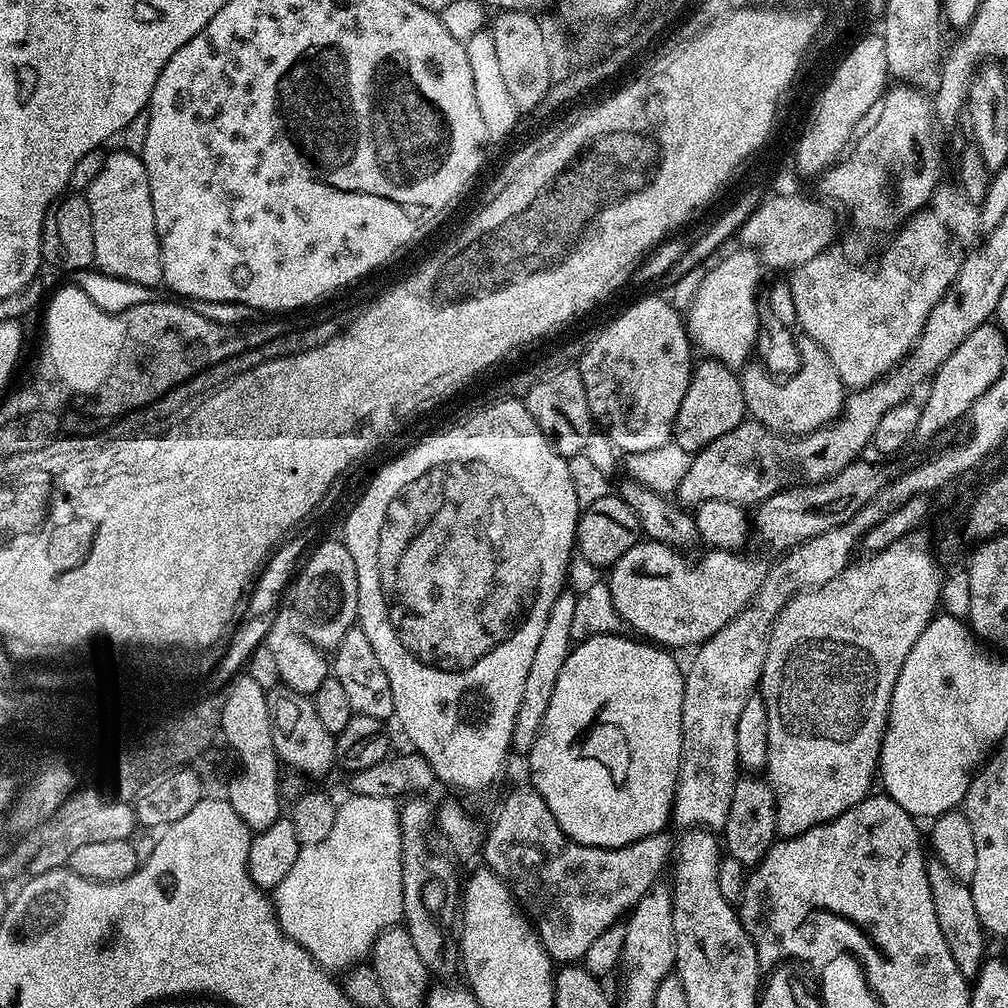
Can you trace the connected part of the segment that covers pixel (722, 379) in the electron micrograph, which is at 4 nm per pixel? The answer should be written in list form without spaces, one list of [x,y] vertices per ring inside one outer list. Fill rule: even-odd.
[[[704,358],[701,361],[692,369],[692,381],[688,384],[686,398],[682,398],[682,406],[678,406],[676,424],[672,427],[674,442],[689,454],[699,452],[714,442],[714,438],[722,438],[722,434],[730,434],[730,430],[746,419],[739,375],[717,360]]]

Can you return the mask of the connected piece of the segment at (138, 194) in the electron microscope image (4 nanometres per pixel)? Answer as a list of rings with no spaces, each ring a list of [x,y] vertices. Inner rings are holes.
[[[109,151],[105,155],[104,165],[98,173],[98,178],[94,178],[94,182],[90,182],[90,186],[86,189],[86,199],[90,206],[94,226],[95,267],[108,276],[155,289],[163,281],[164,275],[162,274],[158,230],[154,226],[154,202],[150,198],[150,182],[143,159],[134,152]]]

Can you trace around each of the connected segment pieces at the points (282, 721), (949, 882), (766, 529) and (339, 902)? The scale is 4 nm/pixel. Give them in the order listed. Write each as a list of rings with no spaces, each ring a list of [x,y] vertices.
[[[277,686],[268,692],[268,705],[272,719],[274,750],[280,756],[281,765],[297,768],[308,776],[324,776],[336,764],[336,742],[322,727],[322,721],[314,710],[310,696],[303,696],[294,690]]]
[[[935,858],[928,860],[928,881],[930,898],[934,898],[934,914],[938,914],[938,926],[942,929],[942,938],[946,938],[946,946],[950,946],[954,966],[962,970],[969,982],[975,981],[986,959],[986,933],[978,918],[978,910],[974,907],[972,889],[965,881],[954,878],[954,874],[950,874],[950,870],[946,870],[946,866],[942,866],[942,862]]]
[[[861,458],[846,466],[846,470],[831,476],[829,480],[783,488],[782,491],[755,505],[755,535],[757,532],[761,542],[766,547],[773,548],[776,554],[783,554],[796,545],[818,534],[826,534],[826,530],[834,530],[834,526],[842,526],[842,522],[854,518],[854,514],[858,514],[858,510],[862,510],[866,502],[874,499],[888,485],[889,479],[890,472],[882,465],[871,464],[867,458]]]
[[[349,795],[349,800],[340,800],[334,826],[330,830],[329,836],[322,842],[317,842],[315,846],[301,847],[298,859],[294,862],[290,874],[278,882],[274,889],[274,907],[278,922],[284,928],[284,933],[291,939],[300,943],[305,950],[310,953],[316,961],[329,970],[348,970],[353,965],[361,963],[371,953],[374,942],[387,928],[395,928],[404,918],[404,891],[402,890],[402,834],[400,833],[400,810],[397,801],[391,796],[386,798],[366,798],[365,796]]]

